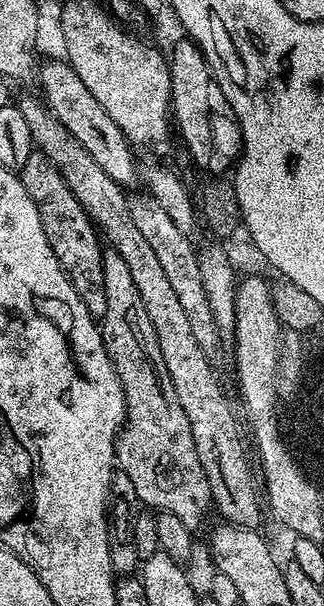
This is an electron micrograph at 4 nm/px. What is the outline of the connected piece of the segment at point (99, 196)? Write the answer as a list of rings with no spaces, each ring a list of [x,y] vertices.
[[[24,98],[22,100],[19,99],[17,103],[19,110],[22,112],[22,116],[25,117],[26,122],[30,127],[30,134],[33,140],[33,145],[48,159],[55,164],[58,168],[58,172],[64,178],[64,182],[70,188],[70,192],[74,192],[74,196],[78,200],[78,204],[82,204],[82,208],[88,214],[88,217],[92,219],[93,226],[96,227],[97,231],[102,235],[103,241],[107,243],[107,245],[114,251],[118,252],[118,256],[122,256],[122,260],[126,260],[126,265],[130,267],[130,276],[134,280],[134,285],[138,288],[138,293],[142,295],[142,305],[146,308],[146,313],[150,315],[150,324],[154,324],[154,336],[158,336],[158,348],[162,348],[162,360],[166,360],[166,372],[170,372],[170,384],[174,384],[174,392],[178,392],[178,404],[182,404],[182,412],[186,412],[186,420],[190,420],[190,432],[194,436],[194,448],[198,452],[198,460],[202,460],[202,468],[206,472],[206,480],[210,484],[210,492],[212,493],[212,506],[214,507],[215,513],[216,510],[221,514],[223,521],[225,523],[231,524],[233,526],[244,526],[248,530],[257,529],[261,524],[260,522],[260,506],[262,510],[262,502],[256,499],[256,492],[258,496],[258,488],[252,484],[252,470],[248,467],[248,458],[244,455],[244,442],[240,439],[240,426],[236,423],[236,414],[232,411],[232,402],[228,399],[228,394],[224,391],[224,386],[220,383],[220,378],[216,375],[216,370],[212,367],[213,359],[208,357],[206,352],[199,347],[197,337],[193,335],[193,331],[189,327],[189,320],[185,317],[185,313],[183,309],[181,309],[181,302],[178,301],[177,293],[173,291],[173,287],[169,283],[169,278],[165,275],[165,271],[161,267],[161,263],[157,259],[157,255],[153,251],[153,247],[149,245],[149,242],[146,241],[145,237],[142,236],[140,229],[137,229],[137,225],[134,224],[133,213],[131,212],[132,202],[130,198],[127,198],[125,191],[122,189],[119,184],[117,184],[114,180],[110,180],[110,176],[106,176],[106,172],[102,172],[102,167],[99,166],[97,161],[86,152],[86,149],[74,139],[69,132],[66,130],[65,126],[63,126],[59,121],[57,121],[56,117],[53,116],[50,109],[46,106],[46,104],[41,99],[34,98]]]

